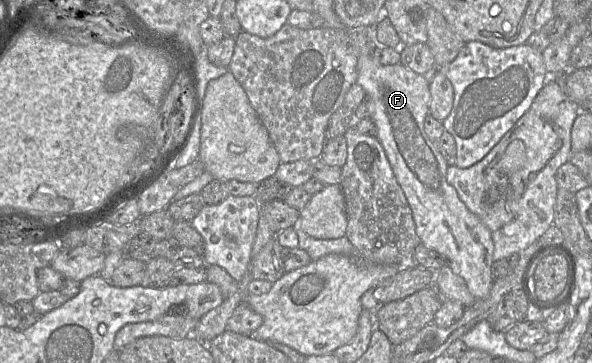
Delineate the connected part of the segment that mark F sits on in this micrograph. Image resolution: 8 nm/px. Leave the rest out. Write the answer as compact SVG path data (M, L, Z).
M370 44L369 46L361 47L358 55L358 64L357 64L357 71L358 76L356 80L356 84L360 85L366 92L366 98L368 99L368 108L370 118L373 120L376 128L377 128L377 138L382 144L388 161L391 165L391 168L395 174L395 177L401 186L405 197L409 203L409 206L412 211L413 219L416 226L416 233L419 238L419 242L424 244L426 247L431 248L438 252L445 260L445 264L447 264L453 273L463 278L466 282L468 290L470 293L475 297L476 300L484 299L488 296L491 287L494 284L494 279L492 276L492 265L493 265L493 253L494 253L494 243L492 239L492 235L490 230L483 224L483 222L473 214L467 206L461 201L458 196L457 191L455 188L450 185L447 181L447 169L448 164L445 161L444 157L440 154L437 150L435 144L429 139L424 131L424 120L426 116L429 114L429 105L430 105L430 91L429 91L429 82L428 79L433 78L434 71L437 67L433 67L433 69L427 72L425 75L417 74L414 71L410 70L409 68L403 66L402 64L393 64L393 65L382 65L380 64L374 57L373 51L371 51Z

